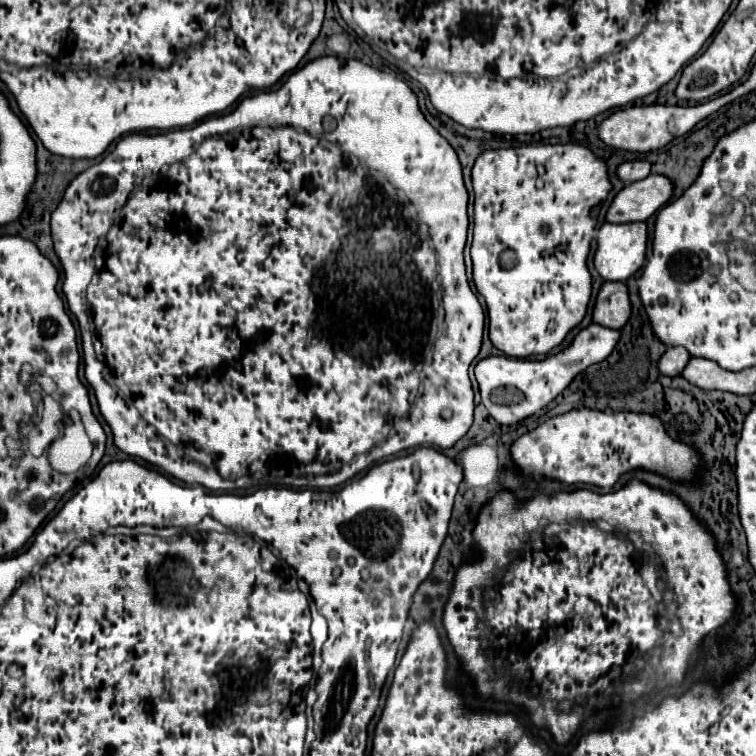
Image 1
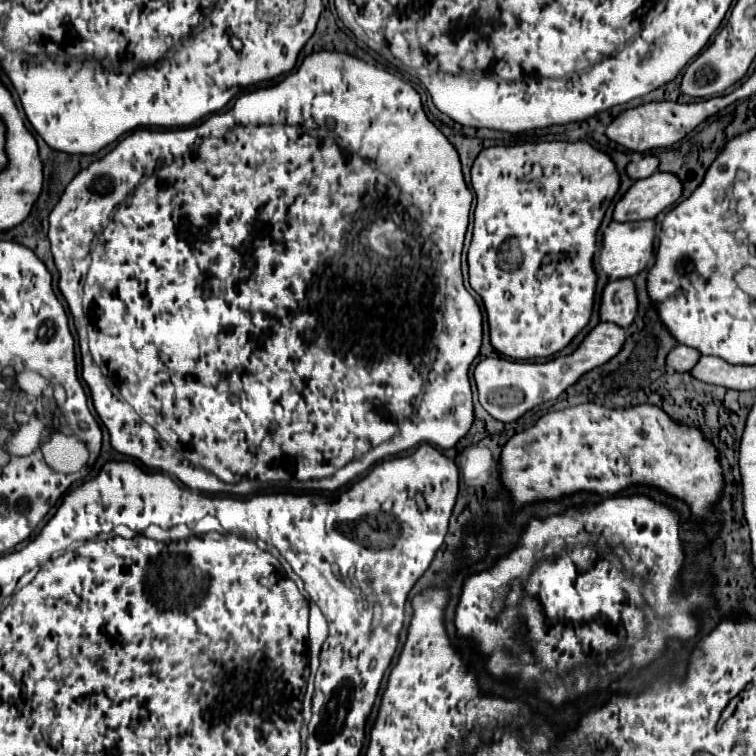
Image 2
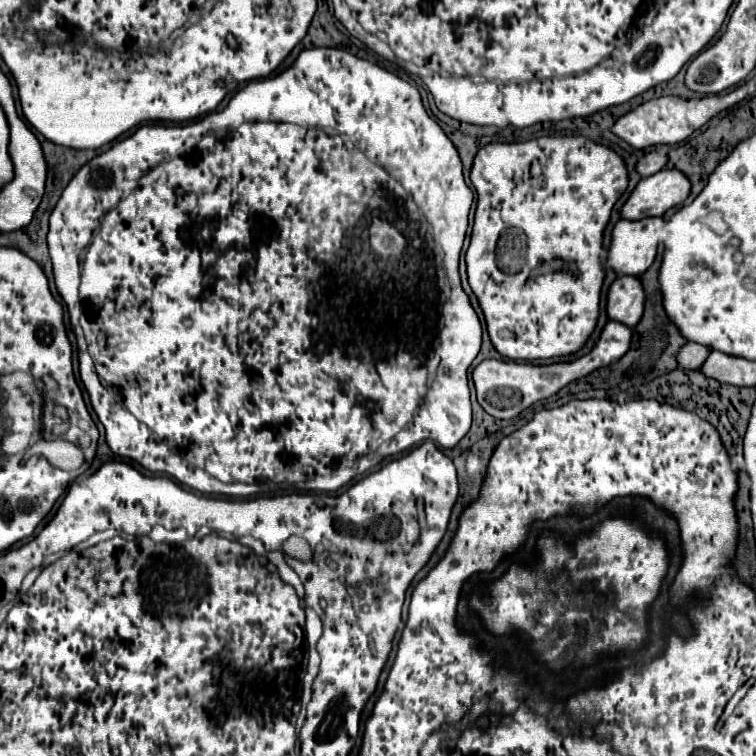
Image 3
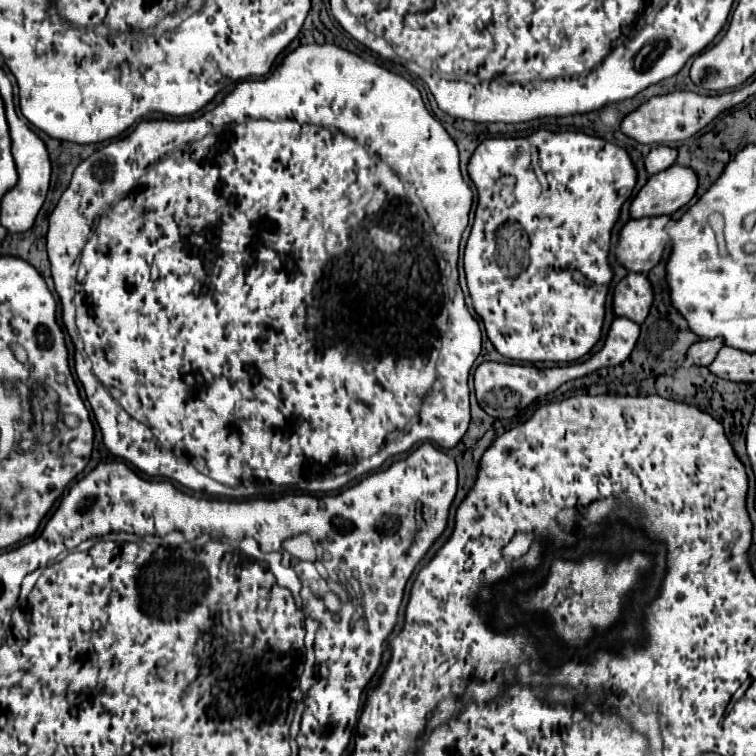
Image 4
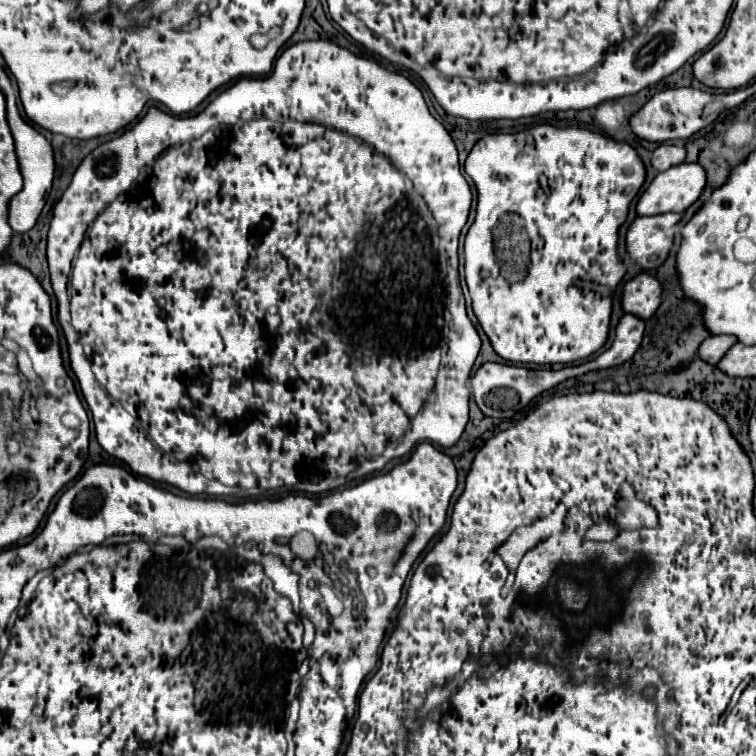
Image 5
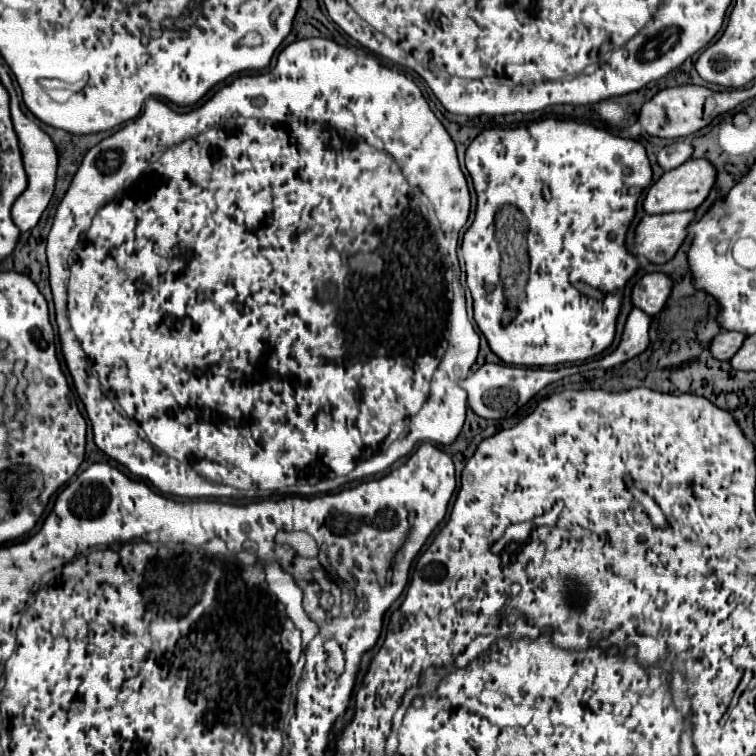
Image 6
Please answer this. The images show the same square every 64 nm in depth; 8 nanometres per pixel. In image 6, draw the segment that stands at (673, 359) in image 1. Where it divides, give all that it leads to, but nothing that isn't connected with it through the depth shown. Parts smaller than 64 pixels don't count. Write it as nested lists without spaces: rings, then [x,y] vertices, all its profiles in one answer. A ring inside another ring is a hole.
[[[720,332],[714,340],[712,340],[712,346],[710,346],[710,352],[714,358],[718,360],[730,360],[738,350],[740,346],[744,344],[748,336],[742,334],[742,332]]]

